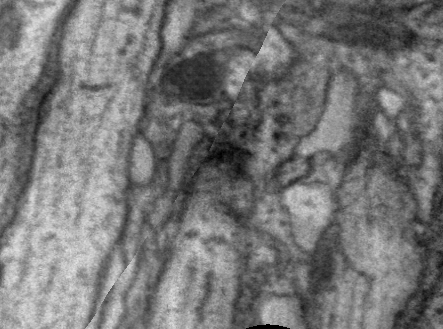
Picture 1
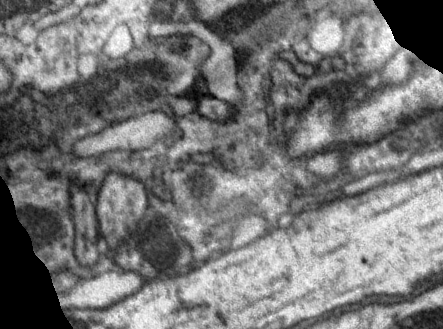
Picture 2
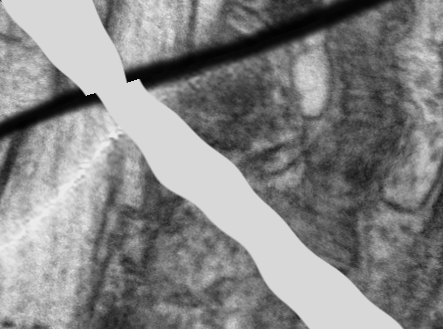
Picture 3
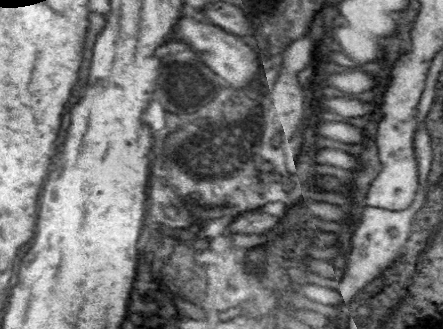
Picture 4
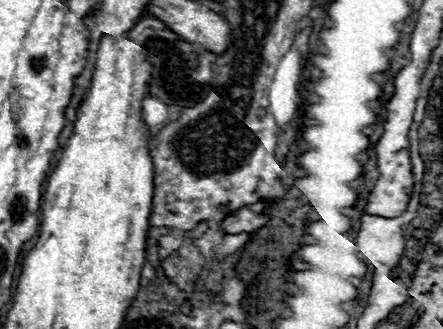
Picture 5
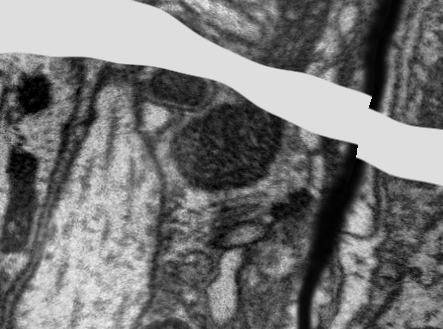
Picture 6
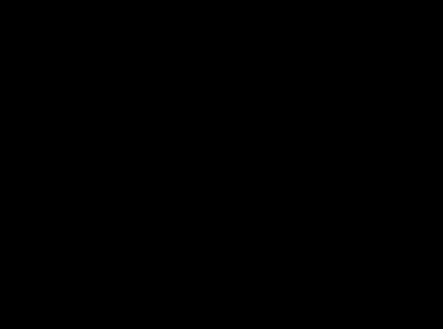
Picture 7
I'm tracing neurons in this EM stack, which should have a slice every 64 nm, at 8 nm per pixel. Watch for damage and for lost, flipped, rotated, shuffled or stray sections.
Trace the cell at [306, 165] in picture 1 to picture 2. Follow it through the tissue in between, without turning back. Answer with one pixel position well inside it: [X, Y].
[212, 108]

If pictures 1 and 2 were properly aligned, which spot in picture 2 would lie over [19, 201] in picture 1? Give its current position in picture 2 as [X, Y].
[354, 307]

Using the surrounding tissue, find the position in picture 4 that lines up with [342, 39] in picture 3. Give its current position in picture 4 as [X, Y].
[331, 61]

